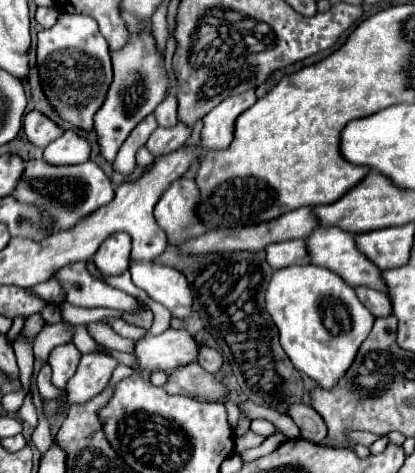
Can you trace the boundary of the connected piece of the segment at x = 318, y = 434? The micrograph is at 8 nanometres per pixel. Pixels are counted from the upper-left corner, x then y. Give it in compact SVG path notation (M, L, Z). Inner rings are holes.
M295 405L295 409L291 409L289 417L301 429L303 439L307 439L311 443L321 443L325 439L327 425L325 425L323 417L315 409L311 409L311 405Z

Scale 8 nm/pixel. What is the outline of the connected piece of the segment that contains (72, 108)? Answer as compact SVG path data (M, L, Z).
M61 13L51 29L37 33L37 71L49 105L71 125L93 131L93 115L101 109L113 81L107 41L99 33L95 19Z

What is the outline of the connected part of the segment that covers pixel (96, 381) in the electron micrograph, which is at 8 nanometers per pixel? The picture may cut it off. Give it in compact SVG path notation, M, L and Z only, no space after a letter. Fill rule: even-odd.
M87 353L81 357L77 373L67 383L67 407L83 405L97 397L109 383L117 361L107 353Z

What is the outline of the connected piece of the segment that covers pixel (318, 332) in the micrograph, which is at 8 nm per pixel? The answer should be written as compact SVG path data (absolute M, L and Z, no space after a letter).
M311 263L275 271L265 291L265 301L287 357L297 371L311 377L323 389L333 389L347 373L375 321L369 309L359 303L351 285L329 269Z

